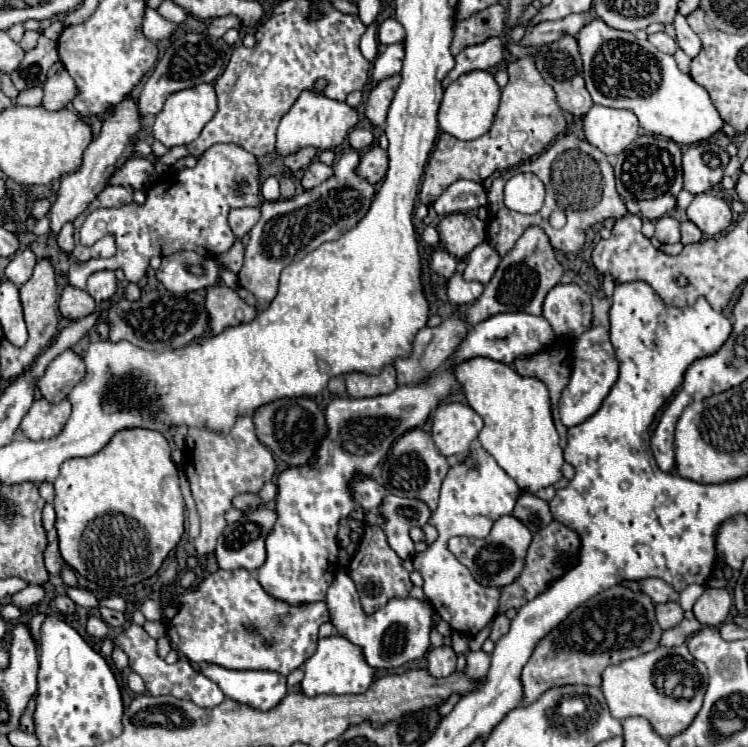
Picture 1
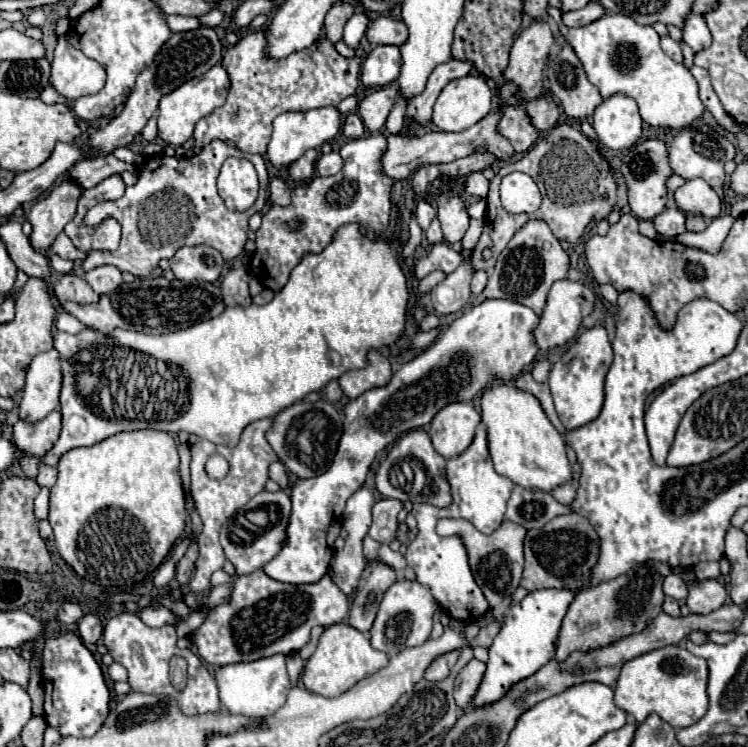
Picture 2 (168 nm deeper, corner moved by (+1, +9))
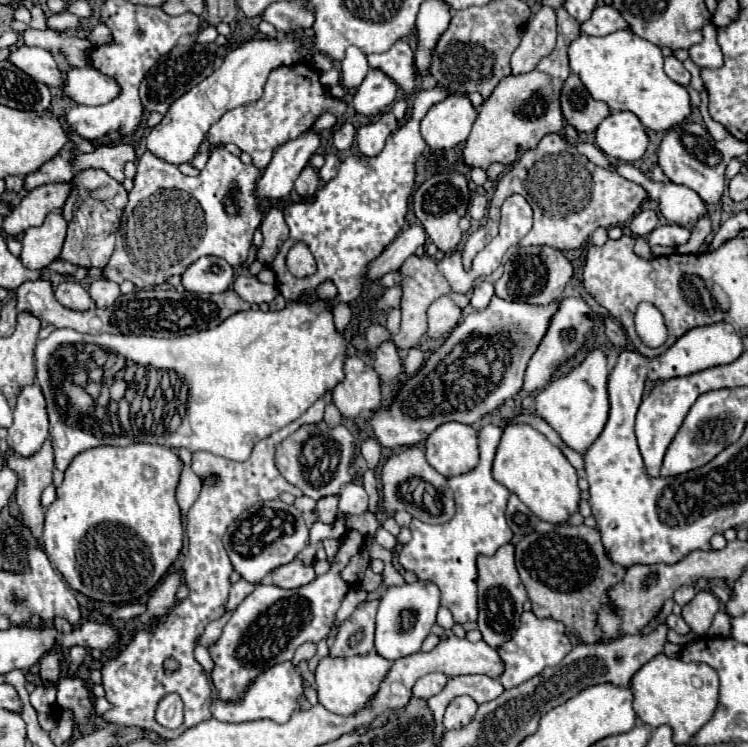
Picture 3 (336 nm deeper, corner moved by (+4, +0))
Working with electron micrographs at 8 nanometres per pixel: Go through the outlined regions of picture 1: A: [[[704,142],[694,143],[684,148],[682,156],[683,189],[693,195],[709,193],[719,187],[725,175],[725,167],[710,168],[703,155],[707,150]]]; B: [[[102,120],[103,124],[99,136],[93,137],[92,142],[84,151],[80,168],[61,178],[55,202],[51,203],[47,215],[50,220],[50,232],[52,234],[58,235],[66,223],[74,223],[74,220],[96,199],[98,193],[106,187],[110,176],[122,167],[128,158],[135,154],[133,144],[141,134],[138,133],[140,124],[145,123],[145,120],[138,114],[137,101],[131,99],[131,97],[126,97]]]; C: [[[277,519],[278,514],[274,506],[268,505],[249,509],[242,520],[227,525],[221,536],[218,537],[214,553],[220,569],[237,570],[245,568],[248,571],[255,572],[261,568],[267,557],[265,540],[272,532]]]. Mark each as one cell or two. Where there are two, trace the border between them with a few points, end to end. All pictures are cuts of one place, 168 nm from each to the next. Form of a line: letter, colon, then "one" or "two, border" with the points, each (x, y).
A: one
B: one
C: one

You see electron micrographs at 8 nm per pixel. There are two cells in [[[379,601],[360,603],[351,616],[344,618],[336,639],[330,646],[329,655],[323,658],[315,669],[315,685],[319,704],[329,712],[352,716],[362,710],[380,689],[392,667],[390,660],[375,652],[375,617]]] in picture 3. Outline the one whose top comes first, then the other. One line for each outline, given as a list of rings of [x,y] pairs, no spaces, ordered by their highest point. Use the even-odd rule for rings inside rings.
[[[379,601],[360,603],[351,616],[344,618],[329,656],[347,658],[375,651],[375,617]]]
[[[375,651],[347,658],[326,656],[315,669],[315,685],[319,704],[334,714],[352,716],[355,712],[362,710],[376,696],[392,663]]]

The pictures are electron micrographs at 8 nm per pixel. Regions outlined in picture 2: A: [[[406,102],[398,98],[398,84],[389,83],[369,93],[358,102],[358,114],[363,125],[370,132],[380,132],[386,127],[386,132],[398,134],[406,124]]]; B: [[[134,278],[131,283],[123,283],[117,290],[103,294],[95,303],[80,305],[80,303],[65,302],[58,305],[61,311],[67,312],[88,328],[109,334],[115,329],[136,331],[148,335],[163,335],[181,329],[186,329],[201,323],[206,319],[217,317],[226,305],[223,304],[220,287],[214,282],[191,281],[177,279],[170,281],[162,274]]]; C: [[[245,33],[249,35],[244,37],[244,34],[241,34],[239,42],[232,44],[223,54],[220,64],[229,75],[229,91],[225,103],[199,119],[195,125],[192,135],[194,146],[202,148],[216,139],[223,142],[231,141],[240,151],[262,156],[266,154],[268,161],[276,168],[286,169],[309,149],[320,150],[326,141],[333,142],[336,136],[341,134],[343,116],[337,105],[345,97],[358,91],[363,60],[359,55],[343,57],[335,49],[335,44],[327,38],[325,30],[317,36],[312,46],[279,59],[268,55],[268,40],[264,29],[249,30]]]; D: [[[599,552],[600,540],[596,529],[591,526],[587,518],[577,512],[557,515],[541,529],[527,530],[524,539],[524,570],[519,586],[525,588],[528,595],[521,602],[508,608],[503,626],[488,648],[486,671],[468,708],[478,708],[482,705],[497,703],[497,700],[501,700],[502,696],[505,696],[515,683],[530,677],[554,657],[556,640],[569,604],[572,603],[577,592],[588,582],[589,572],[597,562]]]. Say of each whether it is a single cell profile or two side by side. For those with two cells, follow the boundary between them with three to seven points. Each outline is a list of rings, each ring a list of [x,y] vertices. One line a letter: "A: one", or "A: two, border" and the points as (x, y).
A: two, border (398, 98), (391, 107), (384, 121), (384, 126)
B: one
C: two, border (336, 108), (327, 105), (281, 112), (271, 122), (266, 153)
D: two, border (580, 589), (578, 587), (550, 587), (528, 592)

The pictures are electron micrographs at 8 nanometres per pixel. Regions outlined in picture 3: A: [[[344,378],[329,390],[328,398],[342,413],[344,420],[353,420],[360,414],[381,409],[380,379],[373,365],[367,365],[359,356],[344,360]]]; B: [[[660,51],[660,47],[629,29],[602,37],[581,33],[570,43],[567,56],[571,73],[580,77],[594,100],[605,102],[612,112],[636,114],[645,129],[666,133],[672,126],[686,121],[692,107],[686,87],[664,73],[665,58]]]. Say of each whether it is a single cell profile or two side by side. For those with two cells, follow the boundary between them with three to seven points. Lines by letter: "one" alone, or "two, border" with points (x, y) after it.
A: one
B: one

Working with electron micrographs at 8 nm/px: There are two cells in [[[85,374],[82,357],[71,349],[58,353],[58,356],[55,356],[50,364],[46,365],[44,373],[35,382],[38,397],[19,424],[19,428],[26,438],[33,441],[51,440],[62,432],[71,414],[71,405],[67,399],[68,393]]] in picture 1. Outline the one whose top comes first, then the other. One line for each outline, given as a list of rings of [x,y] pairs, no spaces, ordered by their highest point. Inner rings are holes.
[[[71,349],[58,353],[35,382],[36,392],[49,404],[67,399],[68,393],[86,374],[82,357]]]
[[[38,396],[23,416],[19,428],[30,440],[51,440],[62,432],[70,414],[71,405],[68,399],[58,404],[49,404]]]

